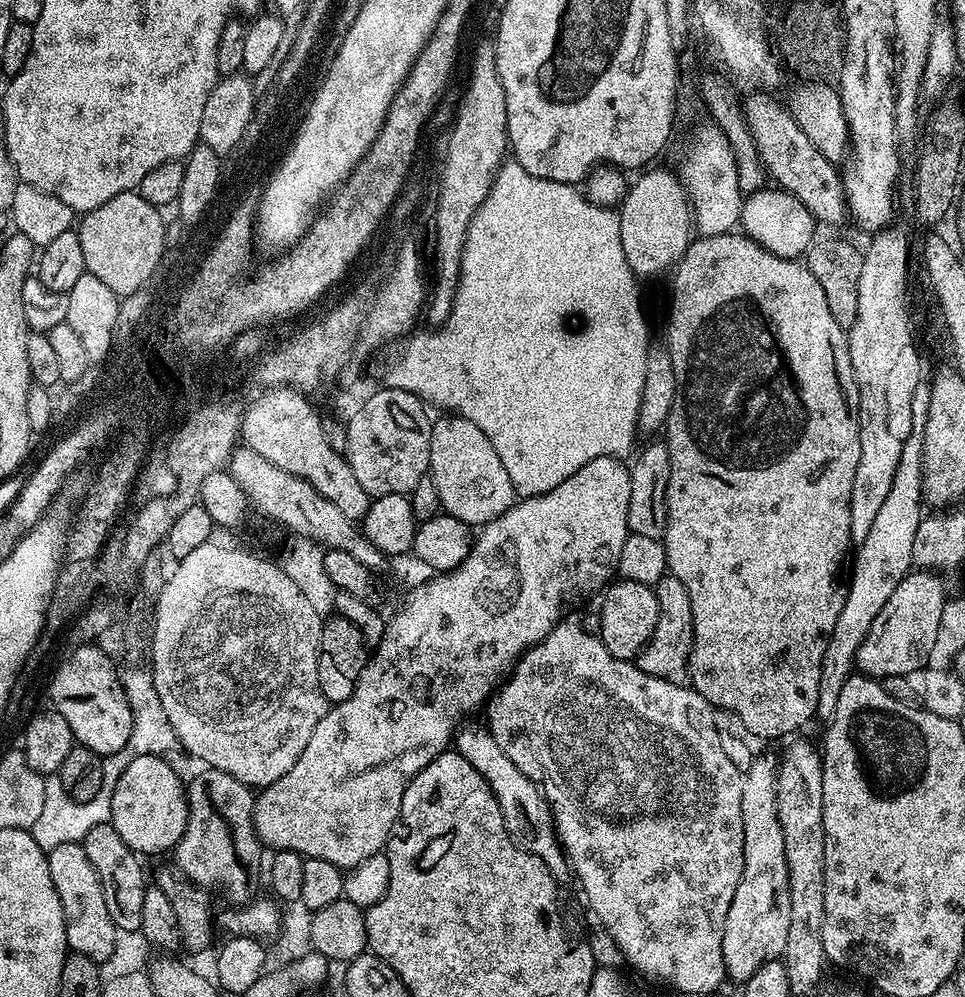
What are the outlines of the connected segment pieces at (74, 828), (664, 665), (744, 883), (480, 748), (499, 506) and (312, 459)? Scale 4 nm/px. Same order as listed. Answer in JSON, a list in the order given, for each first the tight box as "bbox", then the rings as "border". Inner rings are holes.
[{"bbox":[30,758,125,852],"border":[[[116,758],[102,759],[102,787],[93,799],[88,799],[85,803],[78,803],[77,800],[69,798],[62,786],[59,773],[49,773],[45,777],[43,784],[45,799],[42,802],[41,813],[30,829],[40,849],[47,852],[66,842],[81,843],[95,826],[111,821],[114,787],[117,786],[118,778],[125,769],[125,763],[118,761]]]},{"bbox":[634,574,694,687],"border":[[[666,574],[655,584],[658,600],[658,626],[654,626],[654,634],[634,663],[646,674],[654,678],[662,678],[666,682],[674,682],[674,686],[689,687],[692,683],[688,659],[694,638],[694,618],[690,610],[690,594],[678,578]]]},{"bbox":[722,755,790,981],"border":[[[775,755],[760,756],[743,773],[744,865],[722,934],[722,958],[729,981],[749,980],[766,962],[781,959],[786,950],[786,934],[790,930],[790,878],[786,866],[786,842],[778,822],[777,767]]]},{"bbox":[454,725,570,880],"border":[[[463,725],[454,736],[454,748],[460,756],[466,758],[482,778],[491,786],[491,792],[502,810],[503,821],[512,841],[519,848],[535,857],[542,858],[543,864],[557,880],[569,875],[570,862],[567,853],[556,833],[555,820],[552,816],[551,804],[545,799],[537,781],[526,778],[510,758],[503,754],[502,748],[487,730],[485,725]]]},{"bbox":[428,414,517,526],"border":[[[444,414],[441,417],[441,420],[438,418],[432,420],[430,466],[428,467],[434,486],[438,486],[441,509],[447,515],[458,518],[470,526],[488,524],[494,518],[501,516],[507,508],[512,507],[517,499],[514,486],[510,482],[510,474],[506,474],[506,466],[502,466],[494,446],[490,446],[490,438],[486,438],[486,434],[482,434],[482,430],[474,426],[474,422],[451,414]]]},{"bbox":[242,387,370,522],"border":[[[273,387],[271,390],[261,391],[261,396],[252,405],[245,407],[242,412],[242,440],[247,447],[254,450],[254,454],[262,454],[266,462],[274,462],[274,466],[282,466],[290,474],[310,482],[322,498],[326,498],[342,510],[346,518],[354,522],[363,521],[366,510],[370,503],[370,497],[366,490],[362,490],[362,485],[358,478],[354,478],[354,470],[350,470],[348,458],[338,450],[330,450],[330,445],[326,443],[326,434],[322,434],[322,416],[312,409],[313,402],[307,395],[297,391],[293,387]]]}]

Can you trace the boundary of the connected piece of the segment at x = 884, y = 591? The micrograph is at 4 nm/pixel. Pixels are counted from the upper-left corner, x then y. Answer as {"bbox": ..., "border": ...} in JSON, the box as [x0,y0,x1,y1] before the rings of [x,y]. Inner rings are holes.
{"bbox":[815,386,930,722],"border":[[[921,386],[914,390],[912,403],[912,432],[902,446],[902,456],[898,458],[898,468],[894,470],[894,482],[890,482],[890,491],[883,506],[878,509],[871,529],[866,533],[866,542],[855,549],[850,560],[852,577],[847,577],[842,614],[834,622],[834,630],[826,644],[826,654],[822,658],[822,682],[818,682],[818,706],[815,717],[822,722],[831,720],[838,706],[838,694],[846,686],[848,677],[856,667],[856,655],[863,639],[870,631],[874,618],[882,611],[882,606],[890,599],[904,576],[913,571],[914,534],[922,519],[922,442],[926,414],[930,410],[930,387]]]}

